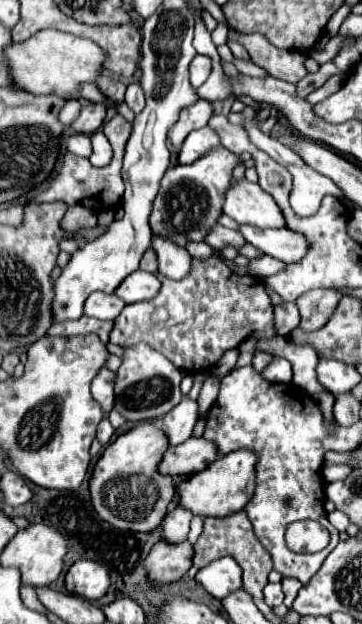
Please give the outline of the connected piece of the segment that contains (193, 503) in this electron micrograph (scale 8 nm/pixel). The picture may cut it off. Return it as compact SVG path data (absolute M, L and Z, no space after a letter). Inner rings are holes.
M242 448L220 456L218 462L210 464L206 470L196 472L184 480L178 488L180 504L184 504L194 514L202 516L228 516L242 510L254 498L254 476L256 476L258 456L250 448Z

